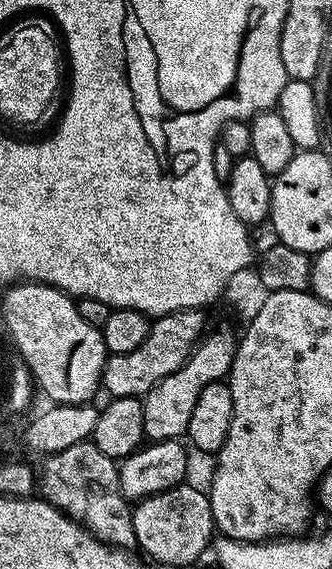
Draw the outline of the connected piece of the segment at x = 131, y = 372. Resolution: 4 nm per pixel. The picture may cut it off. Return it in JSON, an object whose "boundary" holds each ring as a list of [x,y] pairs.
{"boundary":[[[193,309],[190,311],[166,313],[153,318],[151,320],[152,328],[146,337],[146,341],[142,341],[142,345],[138,345],[138,349],[134,349],[134,353],[118,353],[117,355],[108,356],[108,360],[104,363],[103,390],[105,392],[108,390],[107,394],[112,397],[143,397],[147,395],[150,389],[154,389],[154,385],[158,385],[158,381],[162,381],[162,377],[177,371],[190,358],[192,350],[195,349],[196,344],[206,334],[204,314],[203,310]]]}

